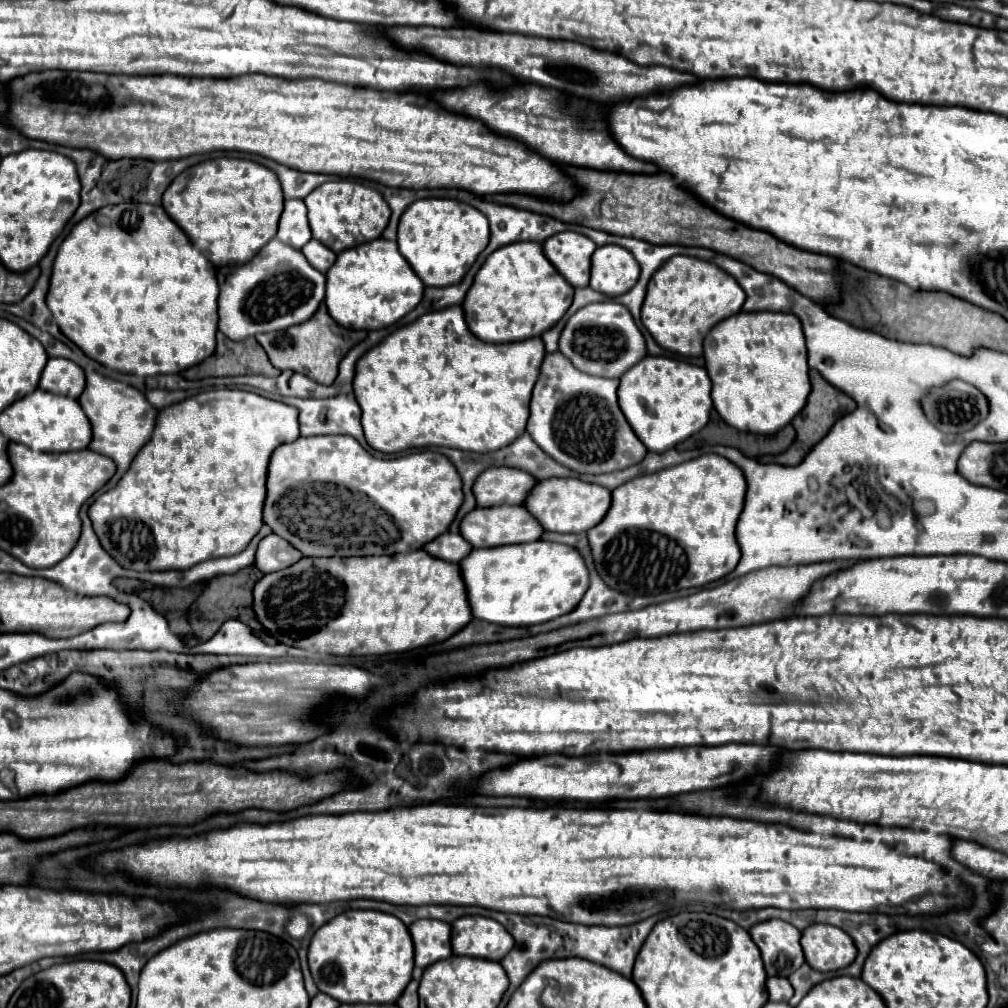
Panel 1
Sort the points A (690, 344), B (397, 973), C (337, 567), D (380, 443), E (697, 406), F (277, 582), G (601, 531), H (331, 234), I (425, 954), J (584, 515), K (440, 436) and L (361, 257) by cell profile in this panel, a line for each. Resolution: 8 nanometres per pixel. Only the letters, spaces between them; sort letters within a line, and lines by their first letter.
A
B
C F
D K
E
G
H
I
J
L

